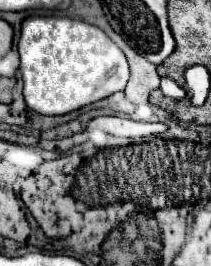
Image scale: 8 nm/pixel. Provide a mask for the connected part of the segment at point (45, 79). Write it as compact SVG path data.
M28 16L18 42L24 98L30 110L62 116L126 88L130 70L124 52L98 28L66 16Z

